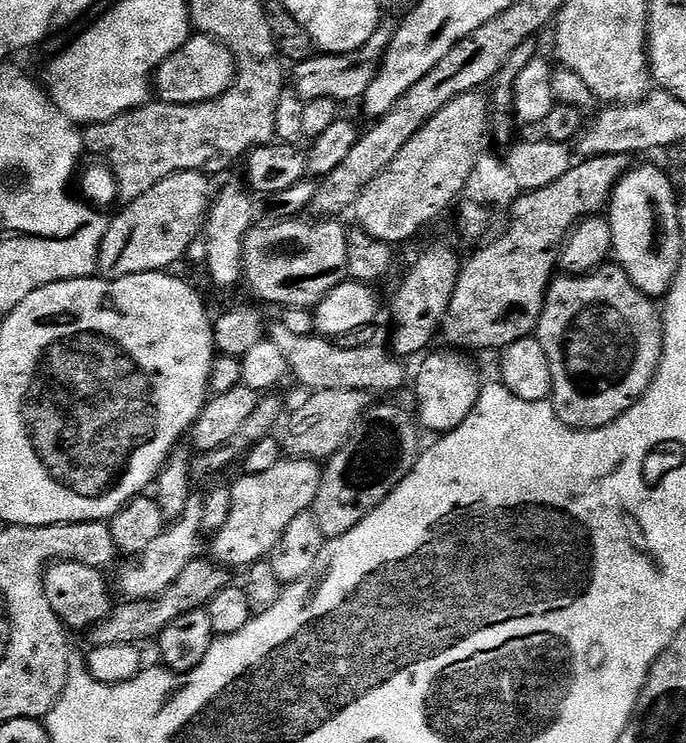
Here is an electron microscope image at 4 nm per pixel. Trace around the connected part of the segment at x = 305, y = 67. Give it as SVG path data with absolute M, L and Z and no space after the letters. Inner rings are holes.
M381 26L366 42L366 46L362 46L358 50L346 54L334 54L333 52L313 54L307 60L299 61L293 67L296 69L290 72L291 87L305 102L318 98L330 98L335 100L337 105L344 106L347 100L359 101L372 79L376 77L376 71L380 69L380 59L392 40L392 34L391 27Z

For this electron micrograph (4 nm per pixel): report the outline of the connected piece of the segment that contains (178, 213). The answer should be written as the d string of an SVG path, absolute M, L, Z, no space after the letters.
M179 172L168 176L158 186L150 186L142 198L124 204L121 212L116 217L111 217L108 228L102 238L100 247L100 262L98 272L105 280L117 280L130 274L143 272L163 272L171 269L171 264L176 264L188 252L192 243L197 243L210 207L210 192L208 196L209 177L202 172Z

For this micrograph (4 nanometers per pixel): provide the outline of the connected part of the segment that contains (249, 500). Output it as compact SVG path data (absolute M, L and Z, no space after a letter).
M281 458L278 466L266 470L263 474L241 475L237 484L231 485L232 497L230 498L230 516L226 518L225 525L211 537L211 559L215 563L229 570L243 570L249 564L271 557L274 546L278 546L278 538L282 538L283 531L303 512L309 511L318 494L320 474L322 468L315 460L298 460L295 458Z

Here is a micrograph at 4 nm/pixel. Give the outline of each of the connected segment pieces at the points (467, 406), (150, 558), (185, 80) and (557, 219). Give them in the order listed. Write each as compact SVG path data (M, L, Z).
M447 350L448 352L431 351L425 355L416 374L416 413L419 425L443 434L451 432L461 425L472 412L480 392L483 388L483 379L480 380L480 374L475 364L465 353L456 350Z
M194 494L188 499L180 517L171 521L164 532L158 534L158 538L154 538L150 546L146 546L144 552L127 561L128 565L120 572L121 597L130 600L153 600L176 581L178 574L182 574L182 570L186 570L192 560L197 559L199 552L196 551L200 548L200 536L202 537L200 519L203 505L203 495Z
M193 34L188 37L188 41L166 58L154 73L154 92L165 104L201 104L207 100L216 100L227 88L236 81L236 58L232 51L225 44L215 40L212 36L203 34Z
M590 156L573 163L566 174L556 182L551 182L550 186L533 192L525 191L511 204L508 225L504 232L498 233L489 244L481 243L481 248L469 260L463 261L442 325L442 336L452 343L449 345L453 349L467 350L472 354L488 352L491 348L503 350L514 342L529 339L535 333L532 331L541 327L540 315L544 309L544 297L557 271L558 253L564 237L587 216L605 211L617 182L629 168L630 160L626 156Z

